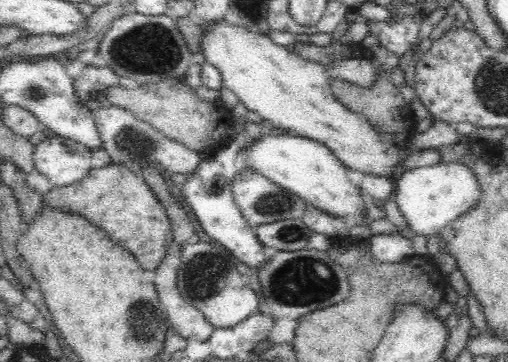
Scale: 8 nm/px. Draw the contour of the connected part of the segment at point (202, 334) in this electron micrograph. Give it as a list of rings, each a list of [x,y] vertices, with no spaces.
[[[173,245],[151,272],[150,277],[156,288],[160,304],[165,308],[170,325],[174,331],[188,339],[206,341],[214,327],[202,315],[202,312],[190,305],[177,286],[177,271],[181,262],[181,249]]]

